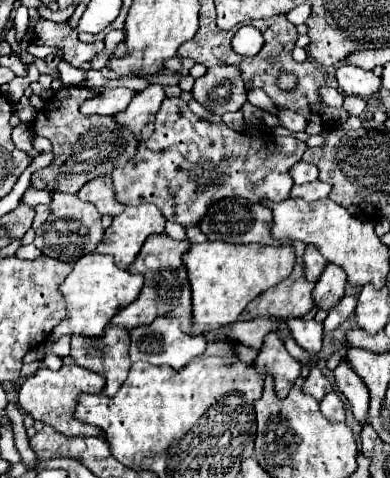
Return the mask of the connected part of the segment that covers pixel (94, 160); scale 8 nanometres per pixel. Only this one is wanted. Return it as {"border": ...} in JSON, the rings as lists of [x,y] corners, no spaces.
{"border":[[[65,86],[59,92],[55,92],[53,98],[47,100],[41,112],[37,112],[31,130],[33,134],[51,140],[55,160],[49,168],[41,172],[33,172],[31,188],[35,190],[49,188],[67,194],[77,194],[81,186],[91,178],[107,176],[117,166],[127,164],[135,156],[137,152],[135,136],[131,132],[125,132],[125,128],[117,126],[117,122],[111,116],[81,116],[79,104],[93,96],[95,94],[91,90],[79,86]]]}

